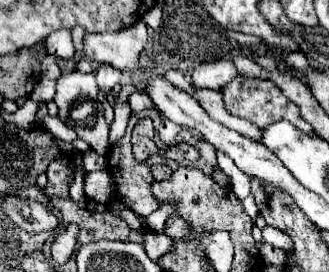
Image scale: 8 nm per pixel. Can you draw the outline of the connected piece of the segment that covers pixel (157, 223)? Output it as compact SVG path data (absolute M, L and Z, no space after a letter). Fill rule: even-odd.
M166 202L166 204L162 204L156 212L152 212L152 214L144 219L154 232L160 233L160 230L164 228L164 224L166 224L166 218L168 218L170 214L174 214L176 210L178 210L178 204L176 204L176 202Z

